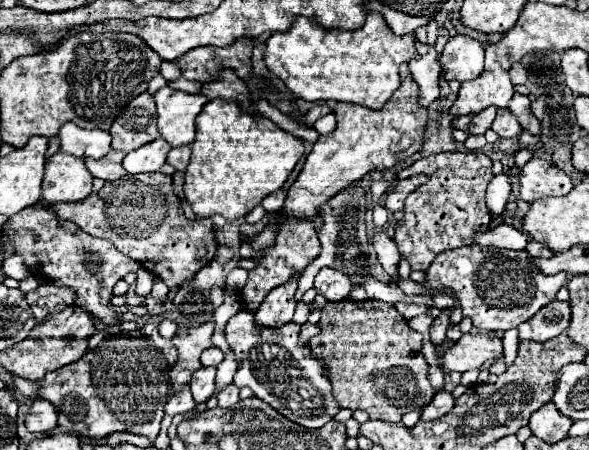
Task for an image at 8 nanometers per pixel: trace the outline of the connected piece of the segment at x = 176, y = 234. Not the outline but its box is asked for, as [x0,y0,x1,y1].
[49,172,217,287]

